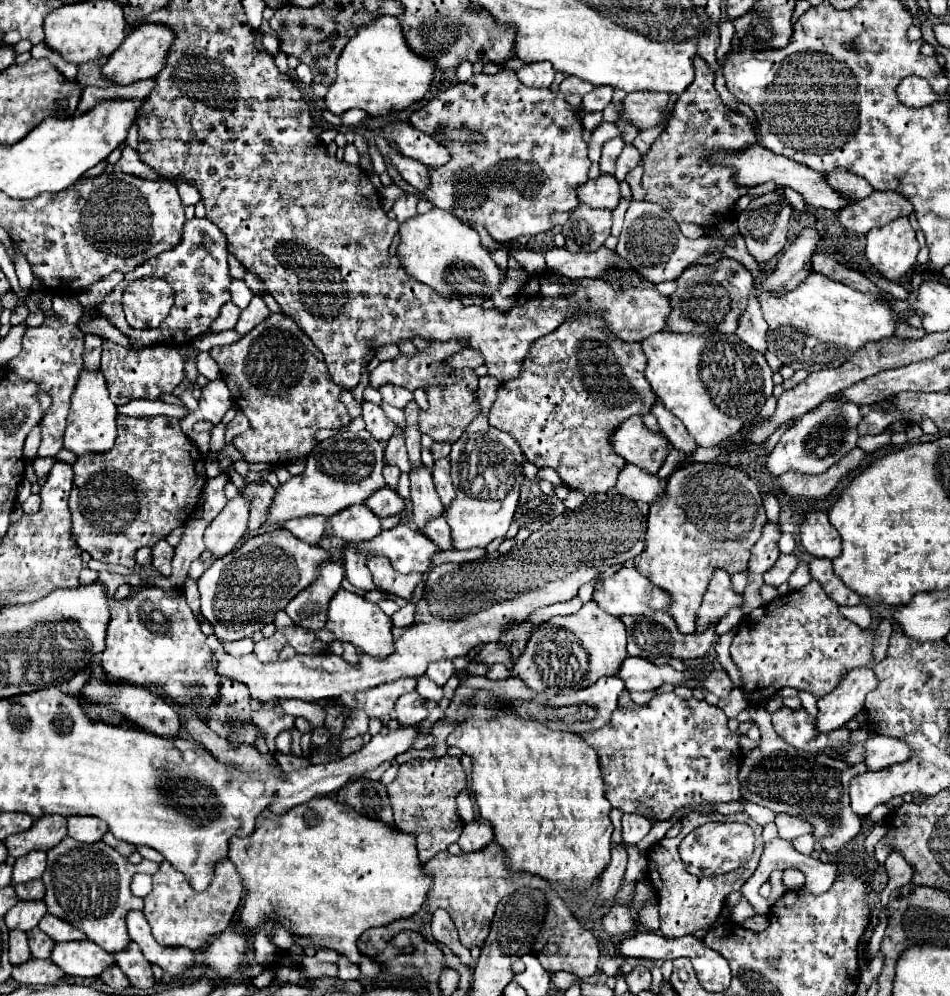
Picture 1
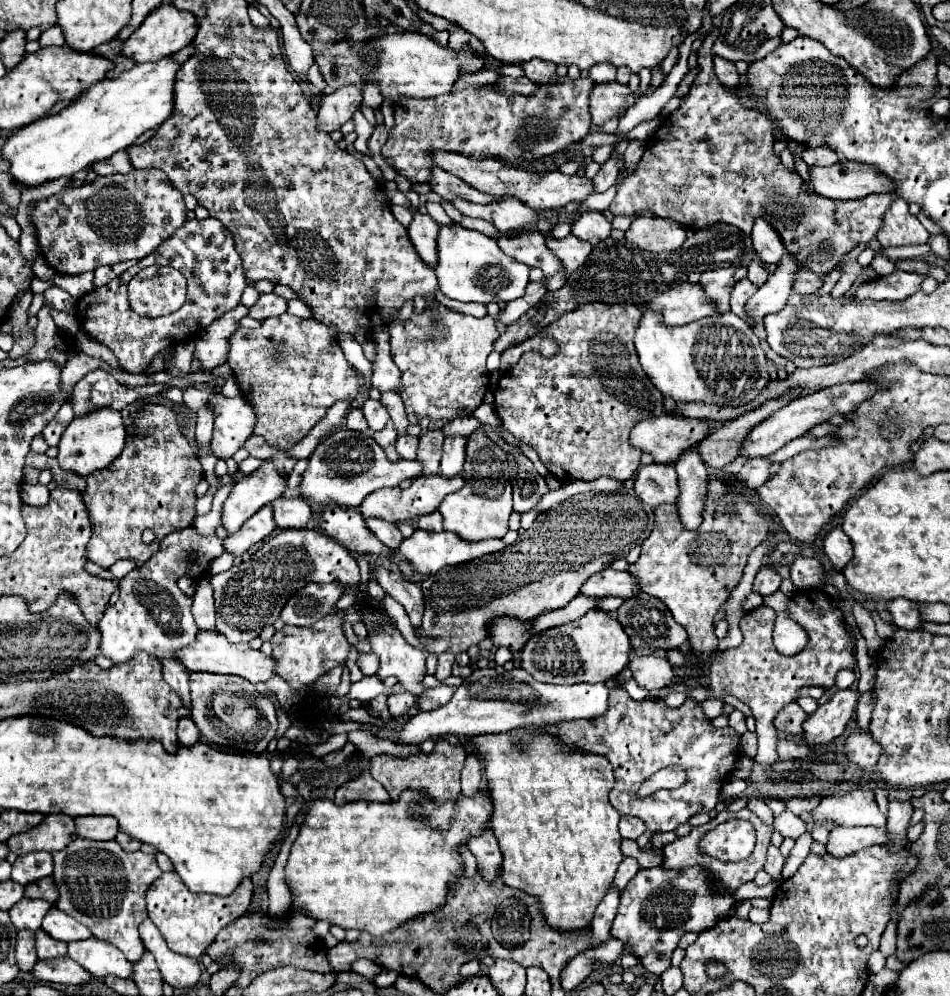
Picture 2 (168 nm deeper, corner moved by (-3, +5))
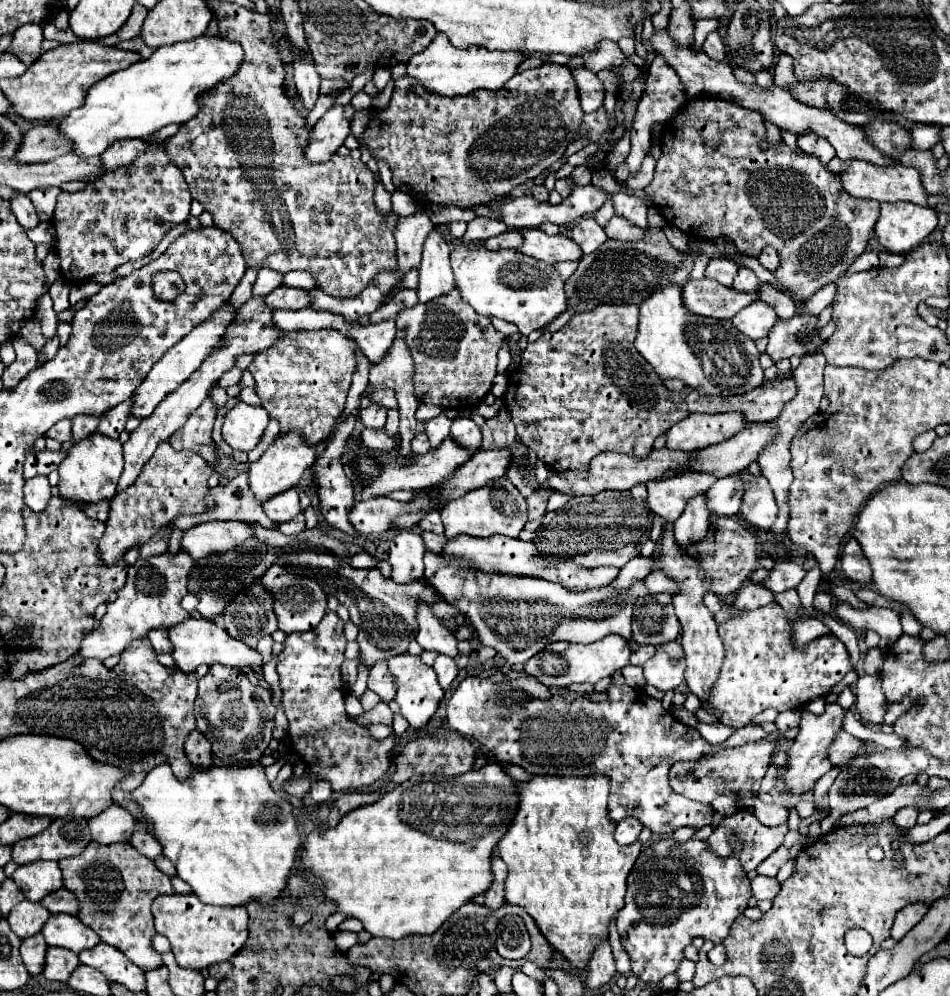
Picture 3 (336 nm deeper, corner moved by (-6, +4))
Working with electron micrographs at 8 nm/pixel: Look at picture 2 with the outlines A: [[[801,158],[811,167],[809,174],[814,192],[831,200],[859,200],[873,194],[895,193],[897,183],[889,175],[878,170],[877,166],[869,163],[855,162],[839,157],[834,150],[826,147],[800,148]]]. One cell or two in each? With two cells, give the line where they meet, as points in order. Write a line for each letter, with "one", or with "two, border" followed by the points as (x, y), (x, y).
A: two, border (839, 157), (831, 165), (813, 165), (811, 167)

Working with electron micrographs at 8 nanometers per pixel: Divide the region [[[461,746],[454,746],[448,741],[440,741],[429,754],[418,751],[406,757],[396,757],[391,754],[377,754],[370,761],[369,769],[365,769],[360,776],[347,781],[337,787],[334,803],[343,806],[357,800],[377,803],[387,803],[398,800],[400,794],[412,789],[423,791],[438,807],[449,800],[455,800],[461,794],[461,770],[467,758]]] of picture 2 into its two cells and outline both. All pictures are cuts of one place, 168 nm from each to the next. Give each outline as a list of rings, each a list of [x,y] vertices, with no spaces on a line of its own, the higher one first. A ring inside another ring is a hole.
[[[440,741],[429,754],[418,751],[406,757],[396,757],[391,754],[377,754],[370,761],[370,775],[386,788],[391,801],[398,800],[400,794],[412,789],[423,791],[438,807],[449,800],[455,800],[461,794],[461,770],[467,758],[461,746],[454,746],[448,741]]]
[[[365,769],[360,776],[337,787],[335,791],[333,801],[337,806],[357,802],[357,800],[377,803],[391,801],[386,788],[370,775],[369,769]]]

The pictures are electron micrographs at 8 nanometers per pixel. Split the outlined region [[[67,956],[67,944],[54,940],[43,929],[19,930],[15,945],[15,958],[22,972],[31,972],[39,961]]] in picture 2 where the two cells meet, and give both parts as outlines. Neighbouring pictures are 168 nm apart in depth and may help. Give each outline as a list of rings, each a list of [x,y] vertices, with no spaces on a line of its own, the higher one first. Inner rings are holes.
[[[19,930],[15,945],[15,958],[22,972],[31,972],[39,962],[35,946],[35,931]]]
[[[43,929],[35,931],[35,946],[39,961],[50,961],[52,958],[67,956],[67,944],[54,940]]]

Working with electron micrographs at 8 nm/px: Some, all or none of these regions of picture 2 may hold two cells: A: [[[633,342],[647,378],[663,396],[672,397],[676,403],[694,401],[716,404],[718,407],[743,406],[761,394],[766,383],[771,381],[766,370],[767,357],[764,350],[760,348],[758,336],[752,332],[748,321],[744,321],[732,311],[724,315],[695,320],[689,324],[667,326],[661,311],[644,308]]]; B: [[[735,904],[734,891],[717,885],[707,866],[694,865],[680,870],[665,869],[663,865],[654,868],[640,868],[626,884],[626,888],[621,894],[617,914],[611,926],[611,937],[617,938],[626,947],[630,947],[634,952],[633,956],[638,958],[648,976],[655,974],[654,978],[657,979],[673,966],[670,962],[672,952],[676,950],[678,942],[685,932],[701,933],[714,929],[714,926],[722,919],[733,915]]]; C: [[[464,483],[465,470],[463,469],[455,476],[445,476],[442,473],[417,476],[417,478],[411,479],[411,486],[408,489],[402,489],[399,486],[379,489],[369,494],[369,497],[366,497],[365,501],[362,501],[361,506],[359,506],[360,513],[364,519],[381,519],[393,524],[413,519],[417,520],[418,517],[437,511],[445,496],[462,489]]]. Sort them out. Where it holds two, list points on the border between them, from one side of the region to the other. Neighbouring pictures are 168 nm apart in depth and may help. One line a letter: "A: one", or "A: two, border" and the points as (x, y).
A: one
B: one
C: one

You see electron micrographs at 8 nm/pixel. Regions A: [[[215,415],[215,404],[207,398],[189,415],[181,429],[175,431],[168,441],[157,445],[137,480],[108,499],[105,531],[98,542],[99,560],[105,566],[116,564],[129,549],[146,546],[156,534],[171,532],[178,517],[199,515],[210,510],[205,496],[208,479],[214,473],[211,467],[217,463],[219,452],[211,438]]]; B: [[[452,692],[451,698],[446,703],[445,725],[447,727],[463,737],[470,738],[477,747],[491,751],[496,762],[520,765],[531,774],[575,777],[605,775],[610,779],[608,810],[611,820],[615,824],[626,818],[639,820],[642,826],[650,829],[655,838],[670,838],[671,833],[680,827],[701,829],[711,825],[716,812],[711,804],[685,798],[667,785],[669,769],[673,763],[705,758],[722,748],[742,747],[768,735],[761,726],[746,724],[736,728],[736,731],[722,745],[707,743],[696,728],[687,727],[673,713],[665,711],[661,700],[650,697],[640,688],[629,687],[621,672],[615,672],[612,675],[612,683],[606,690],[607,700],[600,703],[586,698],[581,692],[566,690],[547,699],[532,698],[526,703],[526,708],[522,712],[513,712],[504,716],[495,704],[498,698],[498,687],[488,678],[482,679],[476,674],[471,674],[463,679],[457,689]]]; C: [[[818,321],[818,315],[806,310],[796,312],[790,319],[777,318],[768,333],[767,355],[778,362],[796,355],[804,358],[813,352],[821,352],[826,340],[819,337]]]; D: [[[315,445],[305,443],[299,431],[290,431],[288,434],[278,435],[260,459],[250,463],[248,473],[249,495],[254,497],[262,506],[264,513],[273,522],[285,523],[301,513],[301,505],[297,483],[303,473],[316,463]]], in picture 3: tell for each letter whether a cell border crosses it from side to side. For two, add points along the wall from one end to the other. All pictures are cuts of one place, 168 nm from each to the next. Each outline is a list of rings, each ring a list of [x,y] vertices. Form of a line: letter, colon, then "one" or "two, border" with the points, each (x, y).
A: two, border (168, 441), (177, 450), (194, 450), (212, 465)
B: one
C: one
D: two, border (295, 488), (292, 487), (279, 494), (275, 494), (260, 504)

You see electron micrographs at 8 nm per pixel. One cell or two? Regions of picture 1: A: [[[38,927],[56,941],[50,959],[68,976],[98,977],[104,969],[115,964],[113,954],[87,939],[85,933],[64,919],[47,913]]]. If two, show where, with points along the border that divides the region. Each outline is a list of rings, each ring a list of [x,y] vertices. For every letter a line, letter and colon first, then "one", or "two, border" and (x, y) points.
A: two, border (86, 938), (71, 940), (56, 942)

